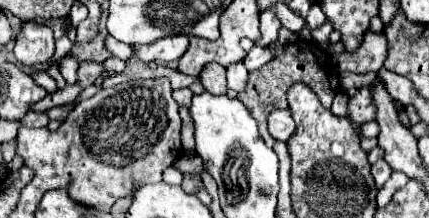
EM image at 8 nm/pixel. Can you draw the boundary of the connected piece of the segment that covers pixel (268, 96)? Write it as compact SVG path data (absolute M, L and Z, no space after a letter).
M298 40L298 42L292 42L284 48L284 54L282 56L274 56L268 64L264 64L260 70L254 70L248 74L248 84L246 88L238 94L238 100L250 110L250 114L256 118L258 122L258 128L260 128L260 136L264 138L266 146L274 146L274 138L268 134L268 128L266 128L266 116L274 110L274 108L286 108L286 90L288 86L292 86L294 82L304 82L306 86L310 86L322 106L330 108L338 88L340 88L340 78L338 78L338 70L334 68L334 64L330 62L328 54L318 46L318 44L310 44L306 40Z

